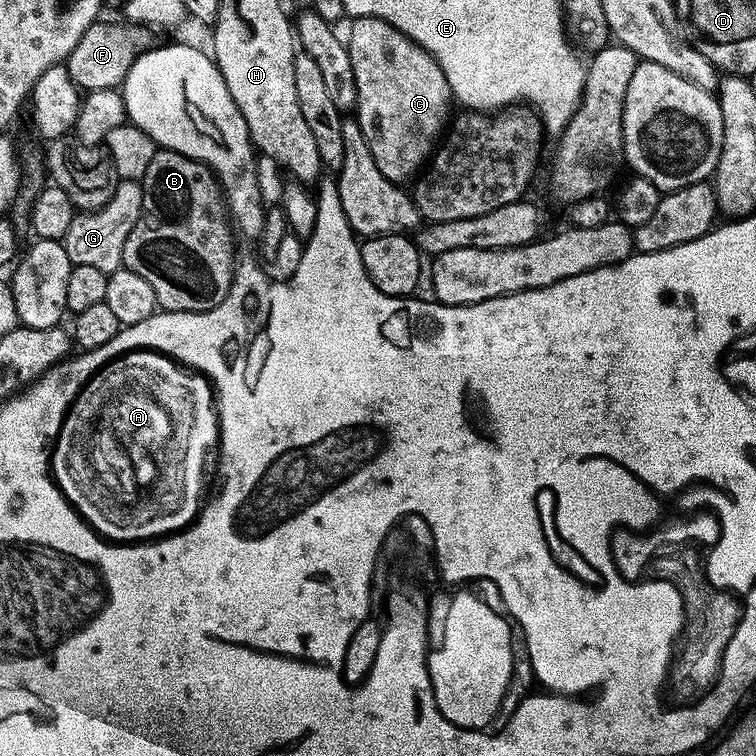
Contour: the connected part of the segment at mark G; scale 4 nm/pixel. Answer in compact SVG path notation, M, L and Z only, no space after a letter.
M124 178L119 183L116 189L111 189L112 197L101 208L96 208L93 212L80 210L75 213L70 228L62 239L66 254L73 265L96 266L107 274L122 267L126 238L130 238L130 230L134 230L140 211L144 208L144 189L134 180Z

